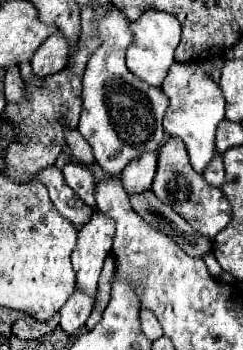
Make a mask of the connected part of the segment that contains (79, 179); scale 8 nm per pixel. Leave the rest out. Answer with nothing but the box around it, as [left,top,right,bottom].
[63,163,95,207]

